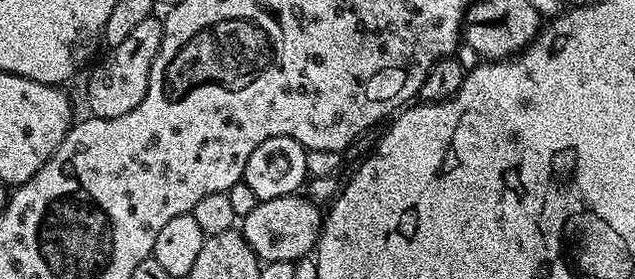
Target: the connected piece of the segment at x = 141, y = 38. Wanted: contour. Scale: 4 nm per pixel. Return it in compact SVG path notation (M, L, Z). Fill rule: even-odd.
M153 17L142 21L122 41L122 45L111 48L108 56L97 65L88 79L88 107L98 119L122 117L122 113L130 113L148 88L148 74L152 68L154 57L160 48L160 34L164 31L163 22Z

